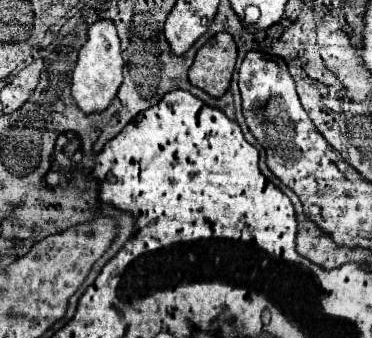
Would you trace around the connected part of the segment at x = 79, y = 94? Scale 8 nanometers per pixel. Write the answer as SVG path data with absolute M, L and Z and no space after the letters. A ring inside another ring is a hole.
M110 20L96 22L90 32L88 40L80 50L74 74L72 74L72 98L76 106L84 114L102 112L110 106L114 100L120 84L122 84L122 54L120 54L120 38L116 34L116 28Z

